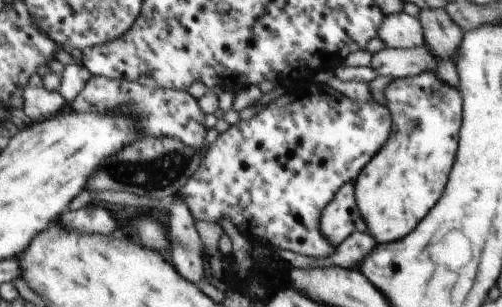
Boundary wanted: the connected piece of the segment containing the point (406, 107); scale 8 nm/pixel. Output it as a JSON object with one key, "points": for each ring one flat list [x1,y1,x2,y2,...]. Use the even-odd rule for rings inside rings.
{"points":[[437,72,395,79,384,95,392,114,388,141,353,182,360,217,379,246,405,238,441,198,455,162,463,112,461,94,440,81]]}

